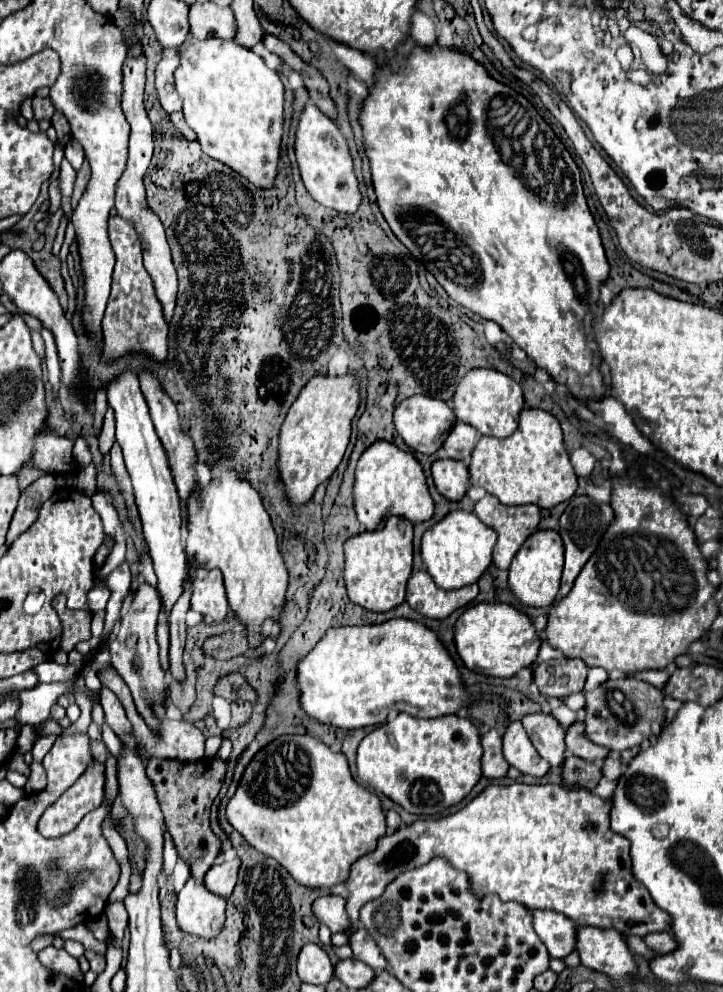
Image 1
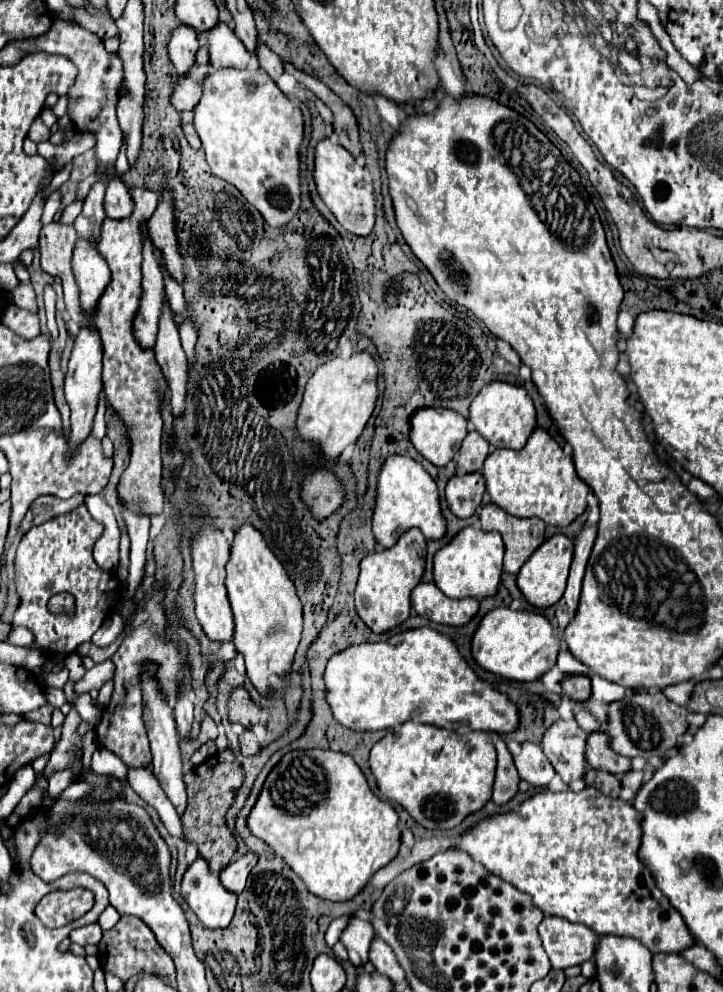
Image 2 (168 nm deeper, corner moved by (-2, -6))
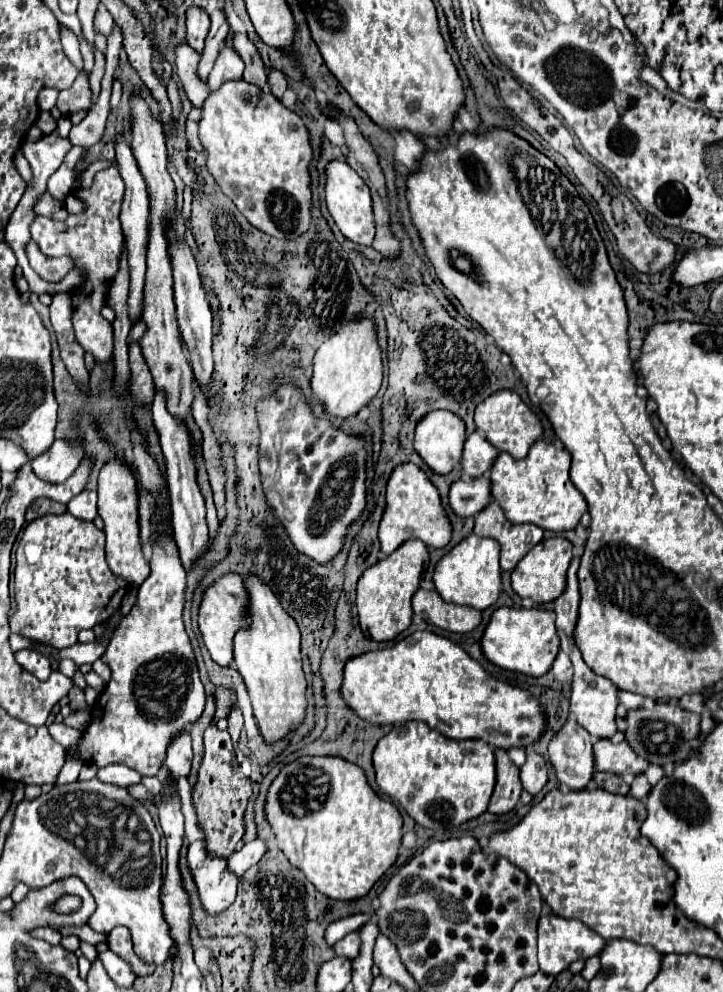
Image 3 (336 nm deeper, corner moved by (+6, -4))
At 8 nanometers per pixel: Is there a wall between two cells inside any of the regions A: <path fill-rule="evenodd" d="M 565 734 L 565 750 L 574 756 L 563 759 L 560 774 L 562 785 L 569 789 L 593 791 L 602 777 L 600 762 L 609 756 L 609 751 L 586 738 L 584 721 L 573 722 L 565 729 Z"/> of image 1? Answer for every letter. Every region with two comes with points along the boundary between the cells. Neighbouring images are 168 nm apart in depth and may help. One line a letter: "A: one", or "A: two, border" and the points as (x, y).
A: two, border (574, 756), (576, 755), (587, 761), (599, 763)

